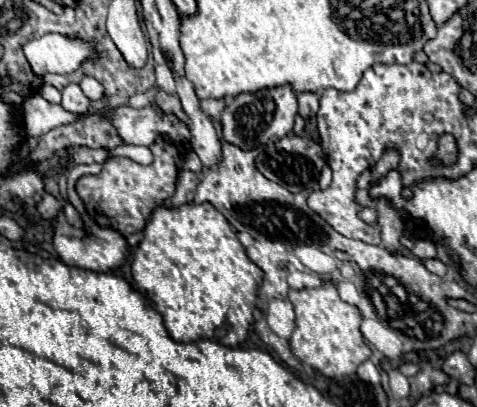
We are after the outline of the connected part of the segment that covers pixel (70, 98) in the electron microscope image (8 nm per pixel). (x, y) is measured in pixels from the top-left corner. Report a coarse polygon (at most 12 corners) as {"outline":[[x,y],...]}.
{"outline":[[78,84],[62,90],[60,106],[72,114],[90,110],[90,100]]}

